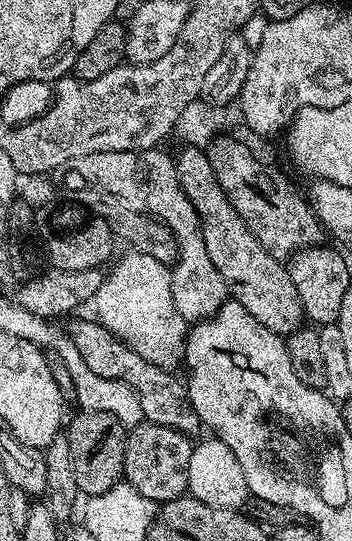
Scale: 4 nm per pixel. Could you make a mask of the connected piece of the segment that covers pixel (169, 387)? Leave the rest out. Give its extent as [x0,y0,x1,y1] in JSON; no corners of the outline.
[67,319,203,435]

